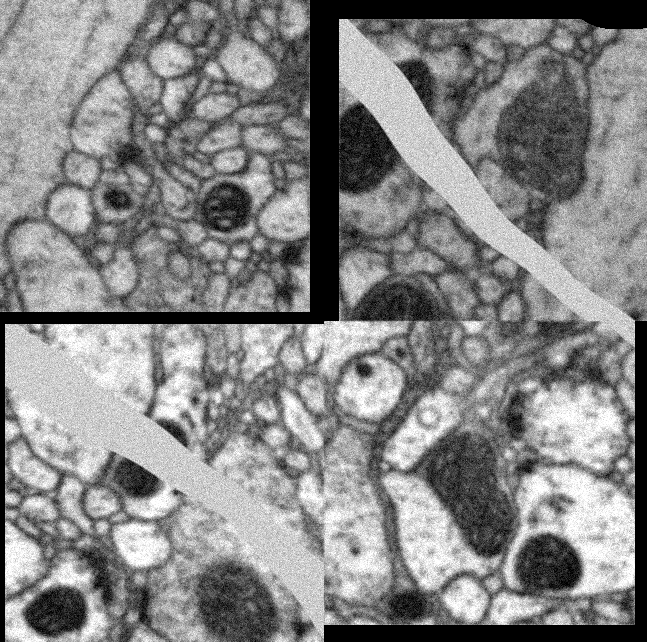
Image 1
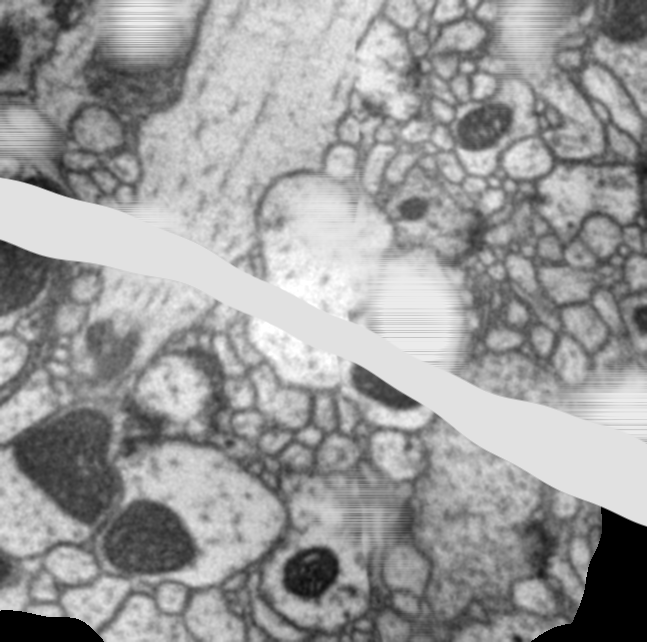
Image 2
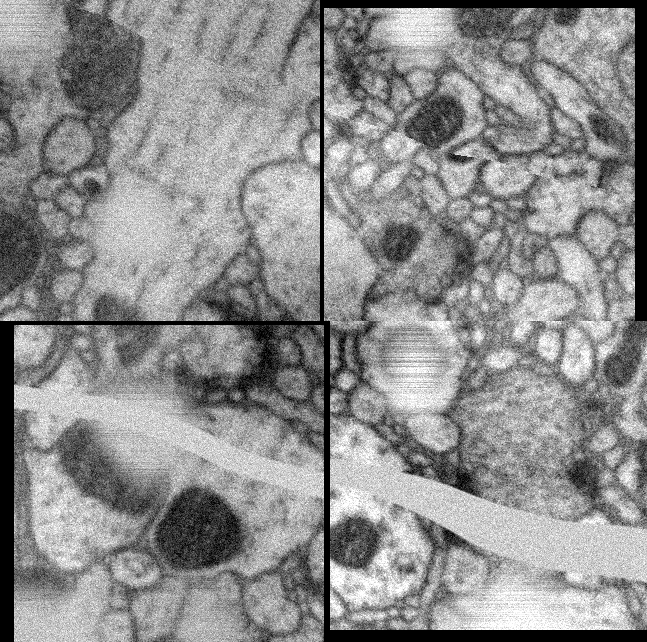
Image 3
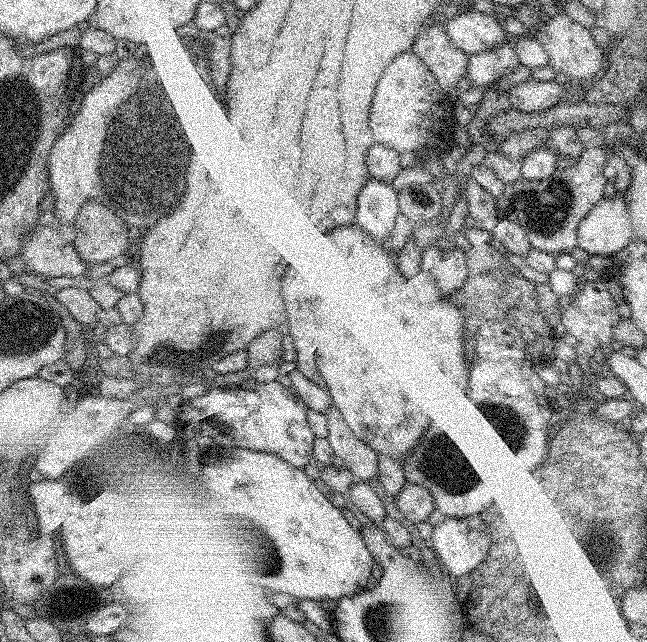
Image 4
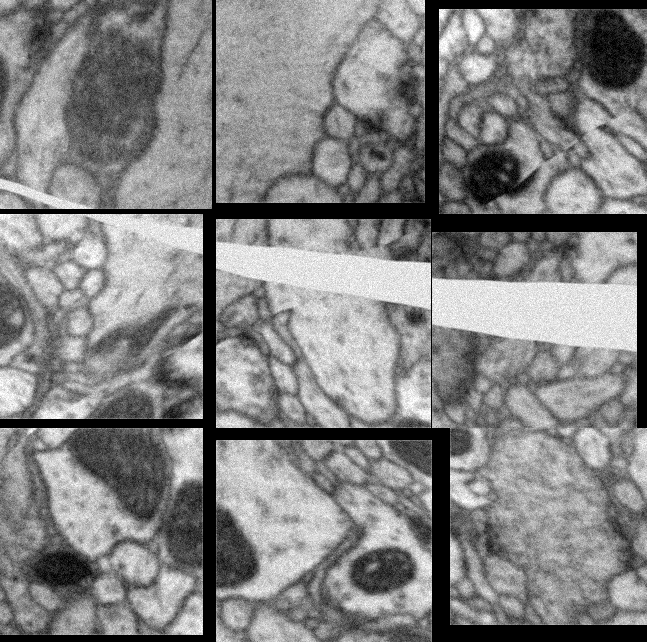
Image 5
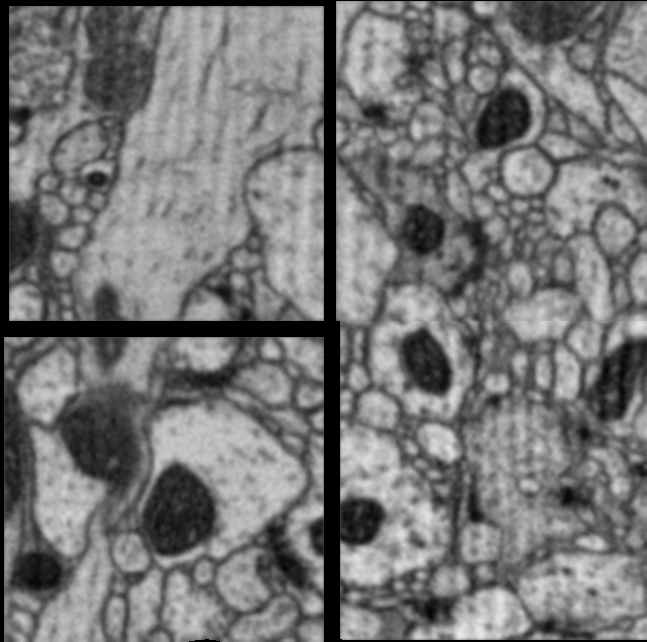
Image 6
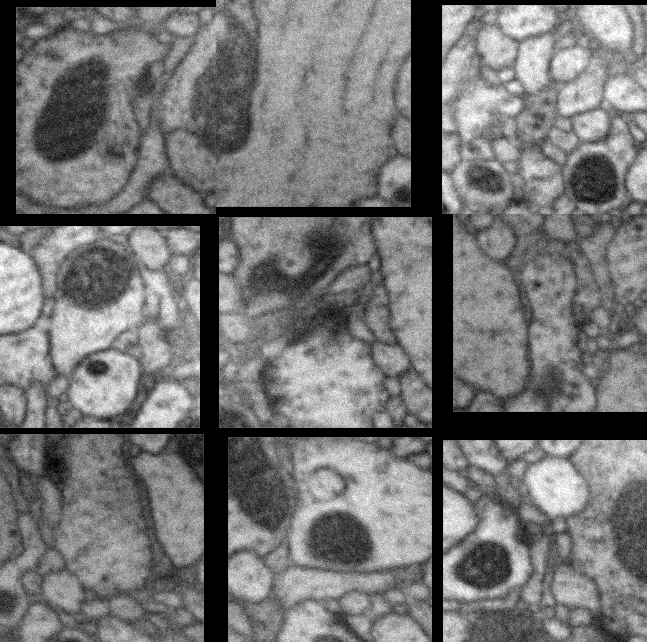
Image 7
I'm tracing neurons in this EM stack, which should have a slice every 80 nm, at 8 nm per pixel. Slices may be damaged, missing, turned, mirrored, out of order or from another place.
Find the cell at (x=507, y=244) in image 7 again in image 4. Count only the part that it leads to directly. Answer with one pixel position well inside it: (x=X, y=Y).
(x=449, y=274)

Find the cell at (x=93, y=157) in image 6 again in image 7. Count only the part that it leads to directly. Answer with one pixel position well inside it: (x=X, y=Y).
(x=200, y=169)

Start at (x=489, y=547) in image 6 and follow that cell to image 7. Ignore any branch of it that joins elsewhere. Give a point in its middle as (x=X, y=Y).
(x=571, y=589)

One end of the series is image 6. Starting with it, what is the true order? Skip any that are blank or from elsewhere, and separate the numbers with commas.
6, 3, 2, 5, 4, 1, 7

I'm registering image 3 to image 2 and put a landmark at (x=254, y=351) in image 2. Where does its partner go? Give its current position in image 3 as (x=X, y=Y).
(x=279, y=307)

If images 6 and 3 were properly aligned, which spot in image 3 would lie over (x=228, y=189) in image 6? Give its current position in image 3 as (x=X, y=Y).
(x=220, y=200)

